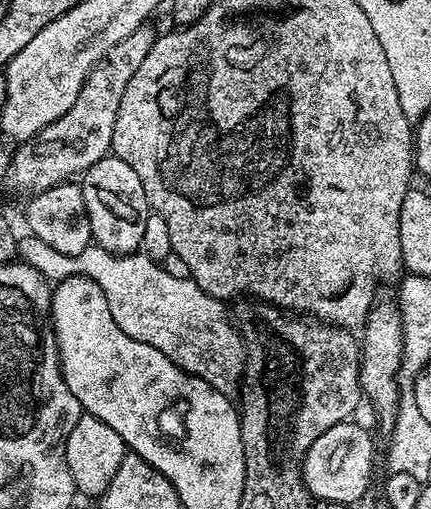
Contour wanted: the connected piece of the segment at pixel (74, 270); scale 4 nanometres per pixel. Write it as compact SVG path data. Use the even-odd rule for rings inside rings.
M24 234L18 240L18 256L23 263L38 270L49 282L59 282L71 276L89 276L106 294L110 302L110 314L118 326L122 326L122 334L130 334L130 338L138 338L138 342L146 342L146 346L154 346L154 350L162 350L170 362L174 362L184 372L202 378L214 390L232 394L239 389L244 374L244 358L246 349L240 329L231 319L224 317L225 305L219 300L207 296L192 279L174 278L166 274L166 270L157 261L145 254L129 254L116 256L99 246L89 246L77 256L59 253L31 234Z

